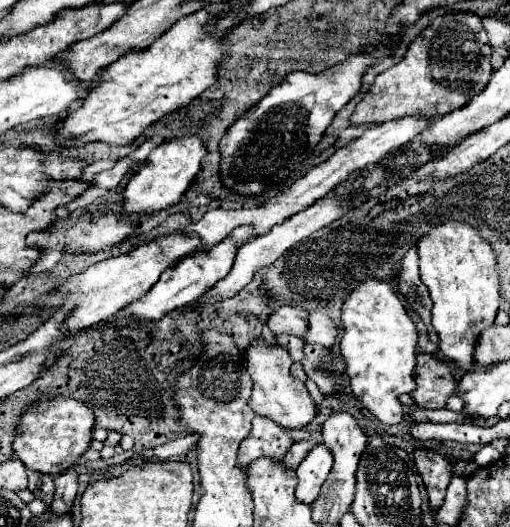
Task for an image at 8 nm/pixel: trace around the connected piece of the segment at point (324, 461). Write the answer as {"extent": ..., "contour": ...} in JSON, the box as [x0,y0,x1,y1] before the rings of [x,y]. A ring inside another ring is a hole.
{"extent":[295,444,333,504],"contour":[[[325,444],[313,446],[297,468],[297,480],[299,480],[297,490],[295,490],[297,500],[311,504],[317,498],[331,466],[333,466],[331,450],[327,450]]]}

